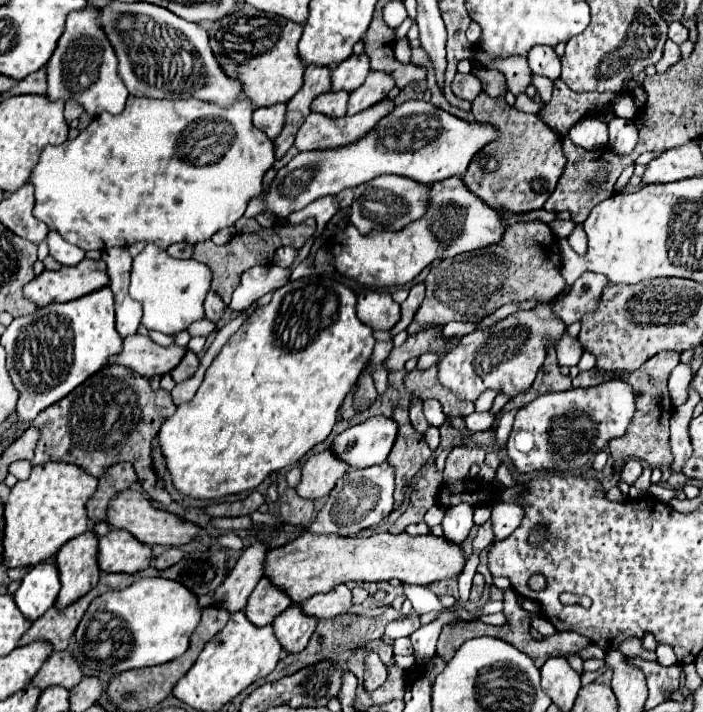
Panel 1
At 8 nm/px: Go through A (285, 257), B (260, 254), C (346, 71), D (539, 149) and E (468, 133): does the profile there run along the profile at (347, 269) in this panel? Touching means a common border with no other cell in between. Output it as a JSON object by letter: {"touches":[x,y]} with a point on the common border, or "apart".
{"A":"apart","B":"apart","C":"apart","D":{"touches":[483,202]},"E":{"touches":[445,179]}}

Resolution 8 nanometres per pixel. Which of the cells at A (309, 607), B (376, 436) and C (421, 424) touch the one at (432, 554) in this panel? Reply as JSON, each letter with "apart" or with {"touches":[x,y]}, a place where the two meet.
{"A":{"touches":[323,591]},"B":"apart","C":"apart"}

